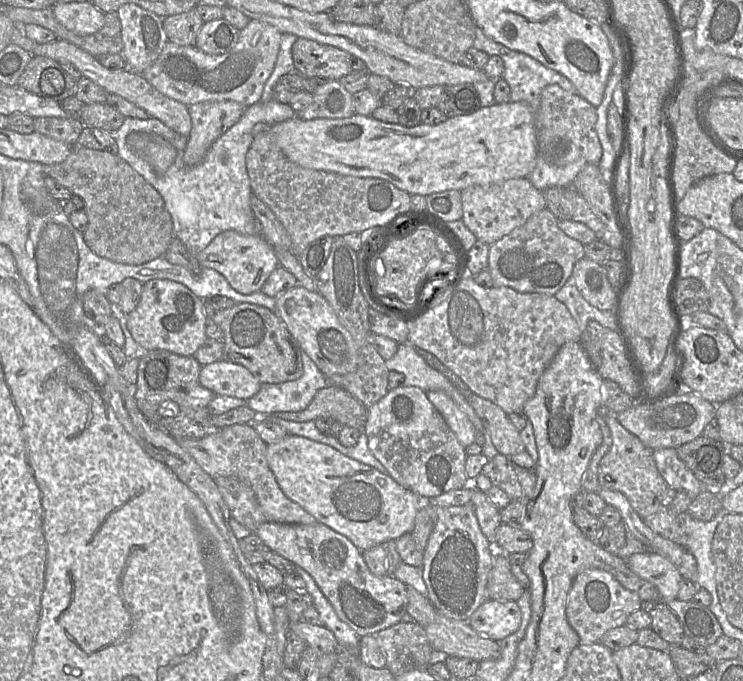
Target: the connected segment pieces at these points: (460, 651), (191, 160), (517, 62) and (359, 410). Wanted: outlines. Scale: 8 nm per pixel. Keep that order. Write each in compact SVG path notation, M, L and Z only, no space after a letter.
M437 611L433 622L424 630L432 648L448 656L481 662L496 660L501 655L496 641L477 633L468 622L450 619Z
M207 101L188 105L192 127L183 162L193 166L203 160L211 145L241 117L246 107L235 101Z
M476 26L475 40L473 47L478 50L486 52L490 56L499 56L504 62L504 71L502 78L506 80L511 90L511 102L523 101L531 108L534 114L537 113L541 102L541 92L544 87L551 84L556 84L562 87L564 90L578 94L574 84L563 74L550 69L541 64L536 59L530 57L527 54L511 50L506 46L495 42L488 38L481 28Z
M328 384L317 391L309 405L302 411L267 414L293 422L305 422L317 418L339 421L342 425L363 429L367 408L345 389Z

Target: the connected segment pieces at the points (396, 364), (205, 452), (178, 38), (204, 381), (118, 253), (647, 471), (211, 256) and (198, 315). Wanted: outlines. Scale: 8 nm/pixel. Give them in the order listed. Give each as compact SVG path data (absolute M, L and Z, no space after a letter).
M409 342L399 344L397 352L385 360L385 365L389 371L397 371L404 375L403 386L416 386L425 392L444 392L465 413L476 431L482 431L481 419L464 396L447 377L431 367L412 344Z
M233 424L199 439L182 439L178 444L186 450L211 477L235 477L254 491L267 522L314 524L314 516L289 499L279 487L267 459L265 443L252 424Z
M195 8L163 18L162 24L168 41L180 46L195 46L203 21Z
M222 359L201 366L199 382L216 395L244 400L257 394L261 387L260 381L246 367Z
M72 146L67 158L56 164L44 165L44 174L52 177L84 203L88 225L83 239L97 256L128 265L140 265L165 254L173 237L173 223L161 195L117 154Z
M602 406L605 421L612 434L612 446L601 459L598 467L598 481L601 488L615 490L626 496L635 512L642 518L653 516L661 507L668 485L659 474L652 456L653 450L648 449L633 434L627 431L617 420L616 414Z
M234 230L219 233L195 257L202 267L214 269L222 274L231 287L241 294L259 291L272 271L279 266L275 249L261 233L245 235Z
M153 279L153 280L149 280L146 283L144 283L142 287L142 292L141 292L139 303L137 304L136 308L132 312L127 314L128 330L130 331L133 339L141 346L141 349L143 351L161 349L161 350L170 351L172 353L182 355L182 356L193 356L195 352L197 351L197 349L204 343L204 341L207 338L206 332L205 332L207 321L208 321L207 317L205 316L204 311L203 311L203 301L201 300L201 298L196 296L184 284L173 281L173 280L169 280L169 279Z

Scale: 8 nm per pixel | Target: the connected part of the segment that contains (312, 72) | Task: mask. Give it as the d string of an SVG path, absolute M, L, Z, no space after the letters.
M302 37L292 45L294 71L303 77L339 80L353 71L351 56L337 47Z

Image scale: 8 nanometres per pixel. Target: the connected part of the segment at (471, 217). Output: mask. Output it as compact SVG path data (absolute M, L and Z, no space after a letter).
M513 178L502 182L471 185L461 190L462 220L478 240L492 245L512 230L522 226L534 213L546 208L543 192L528 178Z

